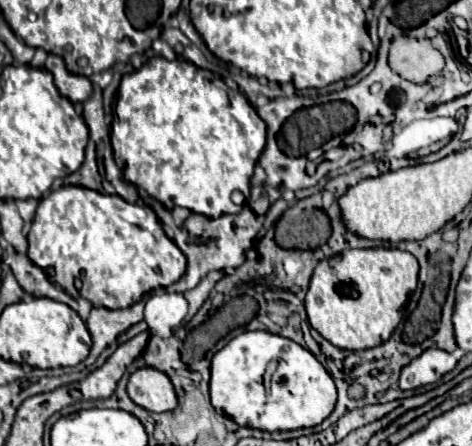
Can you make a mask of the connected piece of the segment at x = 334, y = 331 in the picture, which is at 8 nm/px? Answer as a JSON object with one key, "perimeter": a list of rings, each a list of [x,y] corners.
{"perimeter":[[[348,249],[330,265],[322,259],[314,269],[308,293],[304,297],[310,325],[338,349],[362,351],[382,345],[390,339],[404,317],[404,305],[418,285],[418,259],[400,249]]]}

